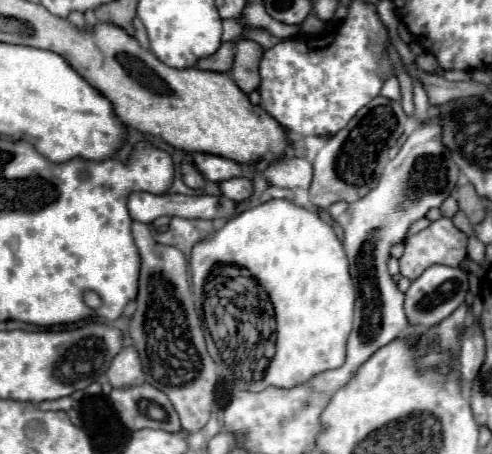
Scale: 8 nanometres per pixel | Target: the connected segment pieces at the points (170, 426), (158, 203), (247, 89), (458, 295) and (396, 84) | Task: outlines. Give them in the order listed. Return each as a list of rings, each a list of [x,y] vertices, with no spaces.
[[[148,383],[130,387],[126,391],[112,389],[110,401],[120,415],[120,421],[136,431],[136,429],[162,429],[168,433],[178,433],[180,419],[174,411],[166,393],[150,387]]]
[[[130,193],[128,195],[128,211],[134,221],[152,223],[162,215],[170,217],[186,217],[186,219],[226,219],[232,215],[236,203],[228,201],[226,197],[210,197],[210,195],[152,195],[152,193]]]
[[[240,39],[236,43],[232,79],[246,95],[258,87],[258,59],[260,59],[260,55],[262,55],[262,49],[254,41]]]
[[[448,265],[428,267],[418,279],[412,281],[410,289],[406,291],[404,311],[406,311],[408,323],[410,325],[420,325],[420,327],[438,325],[464,301],[466,293],[468,293],[468,273],[464,269],[448,267]]]
[[[388,77],[384,81],[384,87],[380,91],[380,95],[388,97],[388,99],[394,99],[394,101],[400,101],[402,99],[402,93],[400,93],[400,81],[396,77]]]

